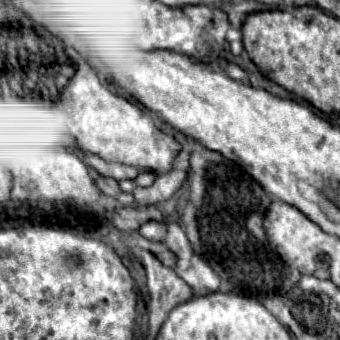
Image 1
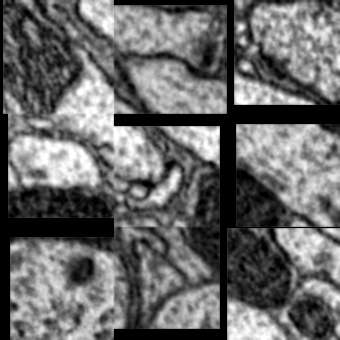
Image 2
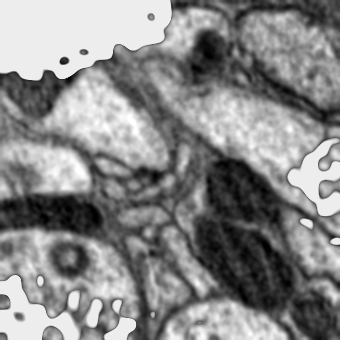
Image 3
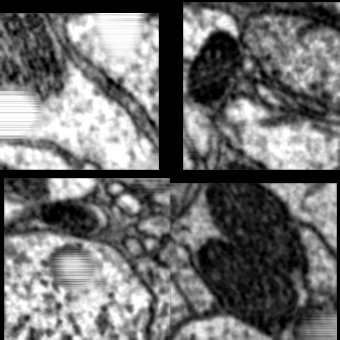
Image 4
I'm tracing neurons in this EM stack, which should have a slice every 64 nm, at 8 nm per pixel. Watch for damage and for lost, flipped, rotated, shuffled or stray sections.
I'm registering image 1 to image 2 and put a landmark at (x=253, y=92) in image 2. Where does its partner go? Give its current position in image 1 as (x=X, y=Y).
(x=246, y=101)

